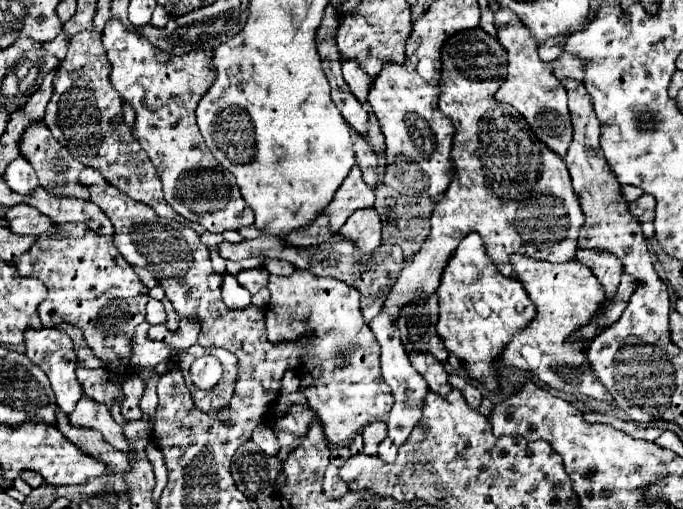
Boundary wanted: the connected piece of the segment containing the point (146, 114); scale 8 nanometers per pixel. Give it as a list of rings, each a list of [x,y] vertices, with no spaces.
[[[111,18],[103,30],[103,46],[107,50],[111,62],[111,84],[119,92],[119,96],[135,110],[135,126],[131,134],[147,152],[149,160],[155,164],[159,178],[163,182],[163,194],[167,204],[179,212],[185,220],[201,224],[209,232],[223,230],[239,230],[241,226],[253,224],[253,212],[247,208],[239,186],[235,184],[235,176],[227,172],[209,152],[195,126],[195,108],[199,98],[205,94],[207,86],[213,80],[213,70],[209,64],[211,52],[189,52],[183,56],[173,56],[169,52],[157,50],[149,40],[139,34],[129,32],[117,18]]]

